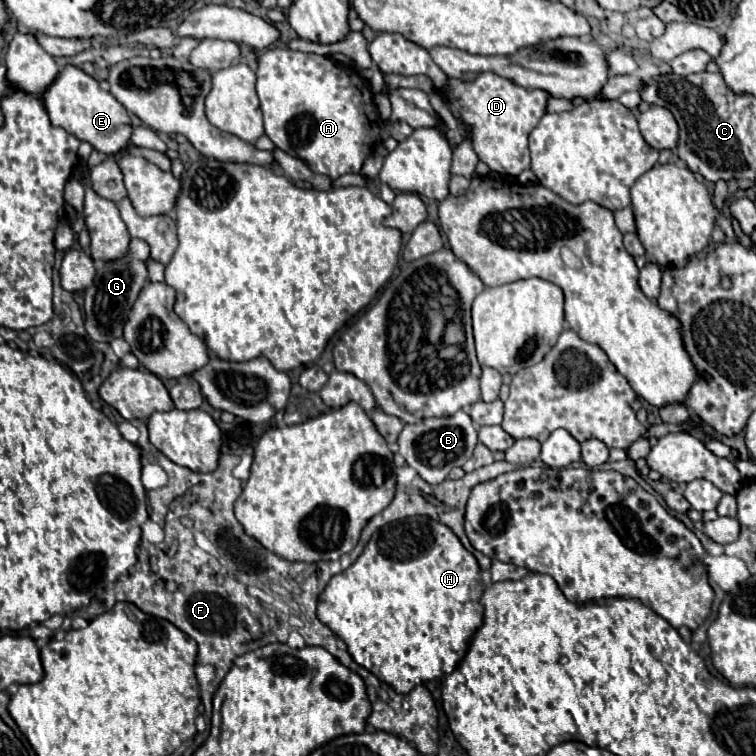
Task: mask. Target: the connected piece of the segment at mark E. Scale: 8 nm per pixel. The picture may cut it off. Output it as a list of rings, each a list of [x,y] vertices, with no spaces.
[[[67,64],[59,76],[43,92],[43,104],[51,118],[53,126],[61,126],[65,132],[75,134],[81,142],[89,142],[95,150],[105,154],[115,154],[125,148],[131,138],[131,118],[127,110],[105,90],[99,88],[99,82],[85,74],[81,68]]]

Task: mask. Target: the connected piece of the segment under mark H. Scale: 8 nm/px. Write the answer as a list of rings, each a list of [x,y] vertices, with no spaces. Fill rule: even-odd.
[[[413,516],[413,518],[405,518],[405,520],[399,520],[395,524],[389,524],[381,530],[377,530],[369,544],[365,546],[363,554],[347,568],[343,570],[341,574],[333,576],[331,582],[327,584],[327,588],[319,594],[319,602],[317,602],[317,618],[329,626],[345,644],[347,644],[347,650],[349,654],[353,656],[353,660],[367,668],[371,674],[379,676],[379,680],[387,682],[389,686],[395,688],[395,692],[399,694],[407,694],[411,692],[411,688],[427,682],[427,680],[433,680],[433,678],[439,678],[439,676],[447,676],[451,674],[459,662],[463,660],[463,656],[467,654],[467,648],[469,648],[469,642],[471,642],[471,636],[475,634],[475,630],[483,624],[483,616],[481,616],[481,604],[479,604],[479,598],[483,594],[483,582],[481,582],[481,568],[475,560],[475,556],[463,548],[463,544],[459,542],[459,538],[455,536],[455,532],[451,528],[447,528],[445,524],[437,522],[437,520],[431,520],[427,516]]]

